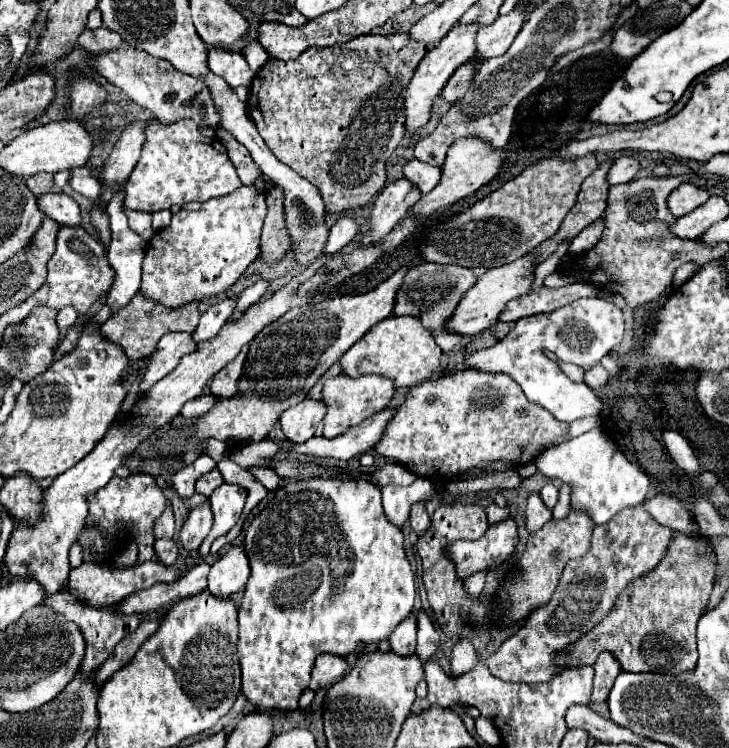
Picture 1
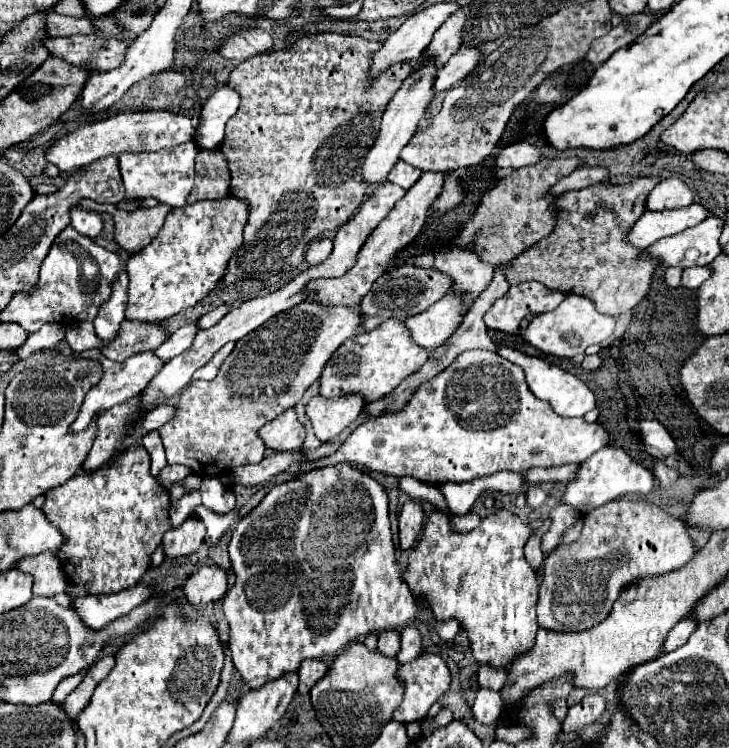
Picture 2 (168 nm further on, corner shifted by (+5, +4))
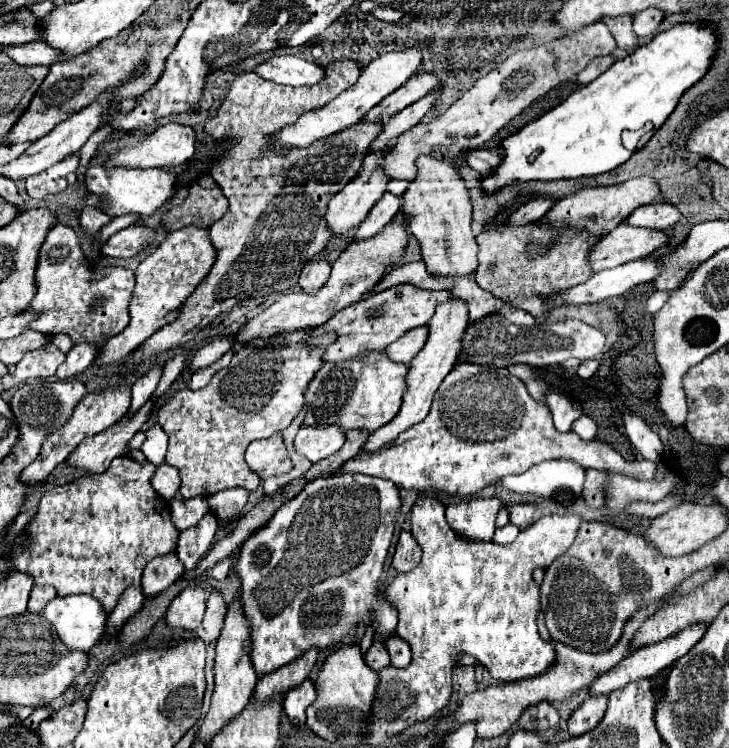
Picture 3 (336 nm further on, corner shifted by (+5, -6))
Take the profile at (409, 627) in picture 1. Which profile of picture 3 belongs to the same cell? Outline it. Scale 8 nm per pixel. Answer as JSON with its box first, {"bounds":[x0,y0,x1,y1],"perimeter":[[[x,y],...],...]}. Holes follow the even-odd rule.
{"bounds":[365,640,391,672],"perimeter":[[[375,640],[373,646],[369,648],[369,652],[365,654],[365,662],[367,662],[367,666],[373,668],[375,672],[381,672],[383,668],[387,668],[387,666],[391,664],[391,660],[389,660],[389,652],[387,652],[385,644],[379,642],[379,640]]]}

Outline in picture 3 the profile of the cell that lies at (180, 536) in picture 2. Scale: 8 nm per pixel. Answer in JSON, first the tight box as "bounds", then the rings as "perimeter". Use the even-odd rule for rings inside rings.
{"bounds":[141,552,185,596],"perimeter":[[[175,552],[157,556],[147,564],[143,572],[141,588],[145,590],[145,596],[157,596],[165,588],[169,588],[173,582],[177,582],[183,572],[185,572],[183,562],[179,562],[179,556]]]}

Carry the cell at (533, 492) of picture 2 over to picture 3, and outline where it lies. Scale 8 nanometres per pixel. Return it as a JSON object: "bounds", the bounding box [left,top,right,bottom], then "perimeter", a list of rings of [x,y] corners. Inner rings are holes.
{"bounds":[511,504,535,528],"perimeter":[[[517,504],[511,508],[511,522],[519,528],[527,526],[533,518],[533,512],[535,512],[535,504]]]}

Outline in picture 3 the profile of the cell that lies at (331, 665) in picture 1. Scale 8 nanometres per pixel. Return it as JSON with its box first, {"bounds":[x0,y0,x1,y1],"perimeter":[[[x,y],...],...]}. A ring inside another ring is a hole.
{"bounds":[283,680,317,724],"perimeter":[[[305,680],[299,688],[291,690],[283,700],[283,710],[289,716],[293,724],[305,724],[305,710],[309,704],[313,704],[317,698],[317,688],[313,680]]]}

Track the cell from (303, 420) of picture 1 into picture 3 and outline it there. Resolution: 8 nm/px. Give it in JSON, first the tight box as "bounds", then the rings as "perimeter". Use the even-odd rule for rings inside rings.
{"bounds":[245,434,293,478],"perimeter":[[[281,434],[251,442],[245,452],[245,460],[249,468],[257,472],[261,478],[281,476],[293,468],[293,462],[289,458],[289,452],[285,448]]]}

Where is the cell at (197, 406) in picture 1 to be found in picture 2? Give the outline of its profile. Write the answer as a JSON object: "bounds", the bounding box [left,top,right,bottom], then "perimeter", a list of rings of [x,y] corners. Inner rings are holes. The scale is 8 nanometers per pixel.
{"bounds":[141,404,173,432],"perimeter":[[[161,404],[157,406],[153,412],[149,412],[143,422],[141,422],[141,430],[143,432],[151,432],[151,430],[157,430],[161,428],[173,414],[173,406],[167,406],[167,404]]]}

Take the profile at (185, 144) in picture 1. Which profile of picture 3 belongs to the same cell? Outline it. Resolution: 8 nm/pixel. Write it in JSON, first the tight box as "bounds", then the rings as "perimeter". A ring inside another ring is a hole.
{"bounds":[85,166,177,220],"perimeter":[[[89,166],[85,172],[85,184],[95,194],[105,194],[107,204],[105,212],[109,216],[121,216],[121,214],[139,214],[141,220],[145,216],[155,214],[159,208],[163,208],[167,202],[171,202],[177,194],[177,174],[155,168],[155,170],[105,170],[101,166]]]}

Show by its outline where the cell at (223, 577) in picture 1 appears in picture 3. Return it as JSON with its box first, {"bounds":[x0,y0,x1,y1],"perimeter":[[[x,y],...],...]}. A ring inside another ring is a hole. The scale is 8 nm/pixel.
{"bounds":[167,586,207,630],"perimeter":[[[201,586],[185,588],[171,602],[167,610],[167,622],[171,624],[171,628],[197,630],[205,616],[205,604],[207,600],[205,600],[205,592]]]}

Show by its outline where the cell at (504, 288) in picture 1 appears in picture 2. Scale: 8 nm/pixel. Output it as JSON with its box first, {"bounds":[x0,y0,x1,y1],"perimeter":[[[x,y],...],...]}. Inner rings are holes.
{"bounds":[405,292,465,352],"perimeter":[[[449,292],[425,312],[407,318],[405,328],[409,330],[413,342],[429,352],[433,350],[433,346],[439,346],[439,342],[445,342],[449,334],[457,330],[465,314],[459,300],[461,298],[455,292]]]}

